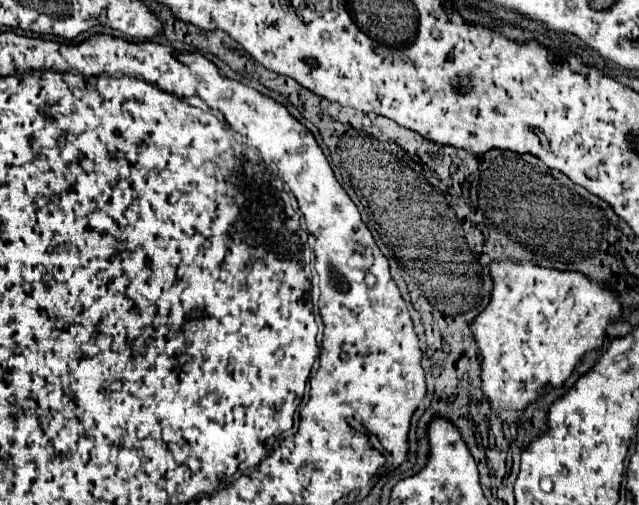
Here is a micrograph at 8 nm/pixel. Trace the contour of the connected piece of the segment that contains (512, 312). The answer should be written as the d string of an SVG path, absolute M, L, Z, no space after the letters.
M511 260L491 262L489 268L493 276L493 296L489 306L473 322L473 338L483 356L483 392L491 400L491 408L495 412L503 408L525 410L529 402L537 400L549 388L565 384L577 362L587 352L603 344L605 328L613 318L621 314L621 304L611 290L579 272L539 268L531 262L513 264Z

